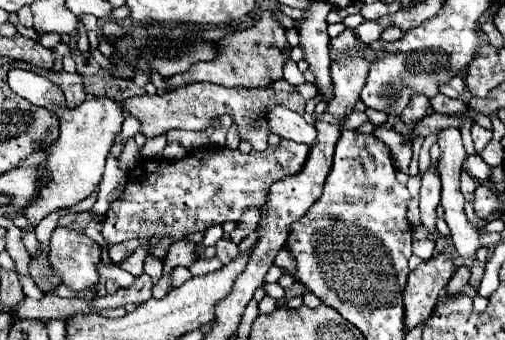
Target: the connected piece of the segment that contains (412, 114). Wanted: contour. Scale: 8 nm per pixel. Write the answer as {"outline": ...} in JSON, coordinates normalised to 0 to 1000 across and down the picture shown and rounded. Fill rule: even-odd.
{"outline":[[[822,282],[818,300],[810,300],[810,312],[794,329],[794,353],[798,353],[802,365],[826,365],[834,347],[846,341],[850,312],[853,312],[850,288],[842,288],[842,282]]]}

